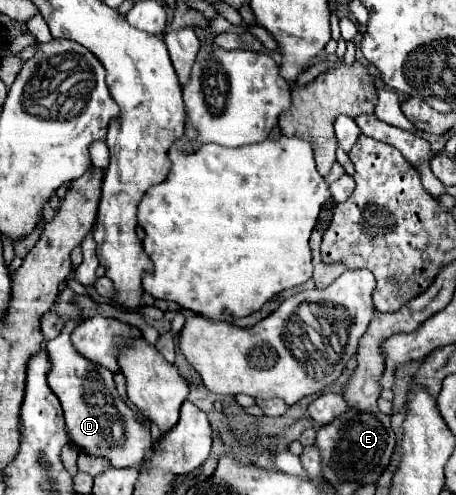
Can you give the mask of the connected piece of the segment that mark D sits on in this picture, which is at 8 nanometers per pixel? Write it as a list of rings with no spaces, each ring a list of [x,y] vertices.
[[[64,289],[56,301],[56,309],[62,317],[66,317],[66,325],[56,339],[46,343],[52,363],[52,369],[48,373],[48,385],[62,403],[68,437],[82,453],[90,457],[104,457],[114,469],[136,467],[144,461],[146,451],[152,447],[150,429],[138,419],[138,415],[130,407],[126,407],[126,403],[116,391],[112,373],[106,367],[100,367],[76,353],[70,341],[70,333],[80,323],[80,319],[74,317],[74,313],[78,313],[78,307],[72,303],[74,295],[76,293],[72,289]]]

